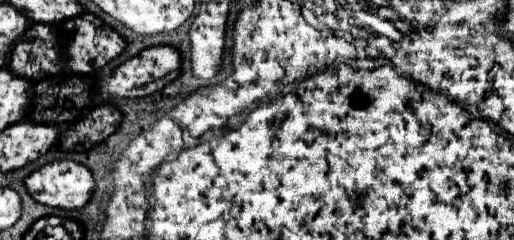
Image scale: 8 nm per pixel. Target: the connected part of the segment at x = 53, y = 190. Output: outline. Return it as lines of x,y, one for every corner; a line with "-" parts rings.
53,161
53,163
47,163
43,165
41,169
29,173
25,179
25,189
27,193
41,205
49,205
49,207
59,207
59,209
81,209
93,189
95,189
95,183
93,183
93,177
91,177
91,171
87,167
83,167
81,163
77,161

